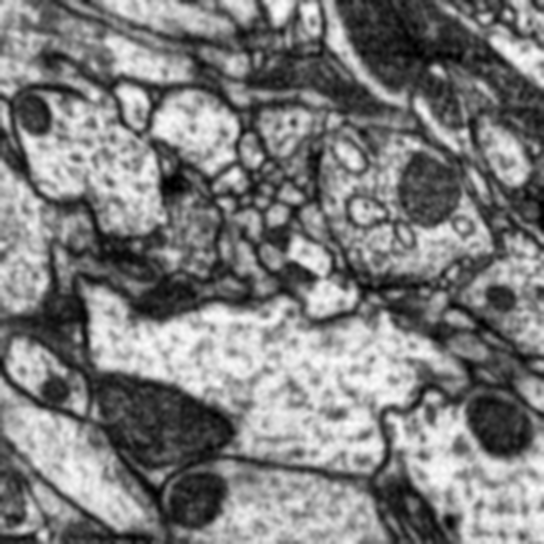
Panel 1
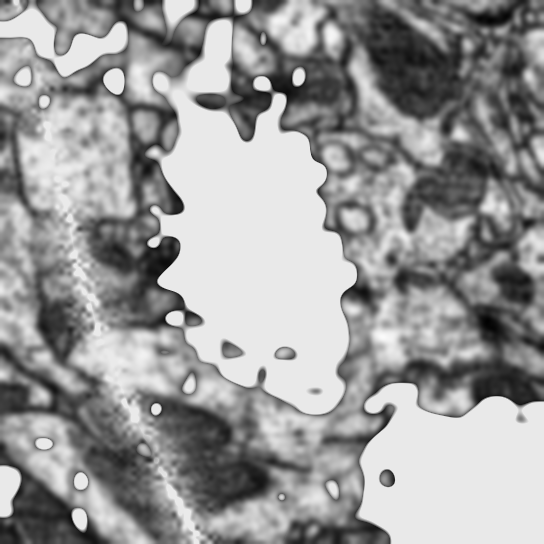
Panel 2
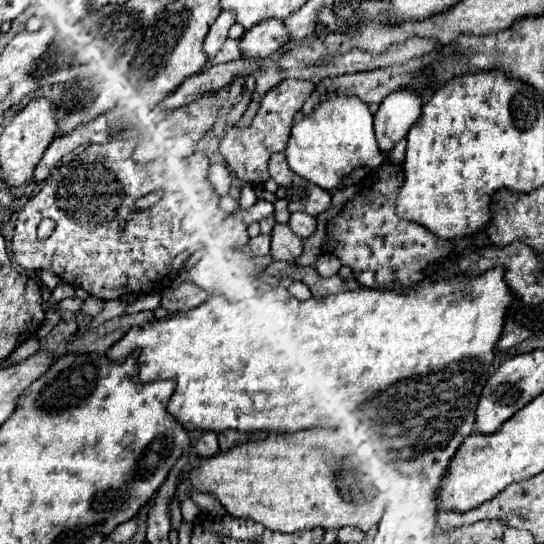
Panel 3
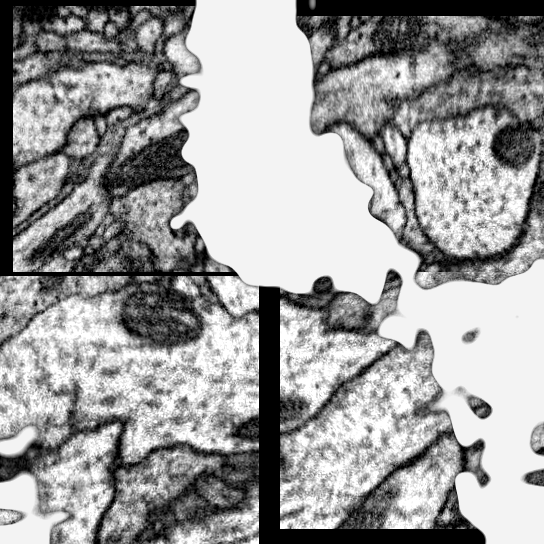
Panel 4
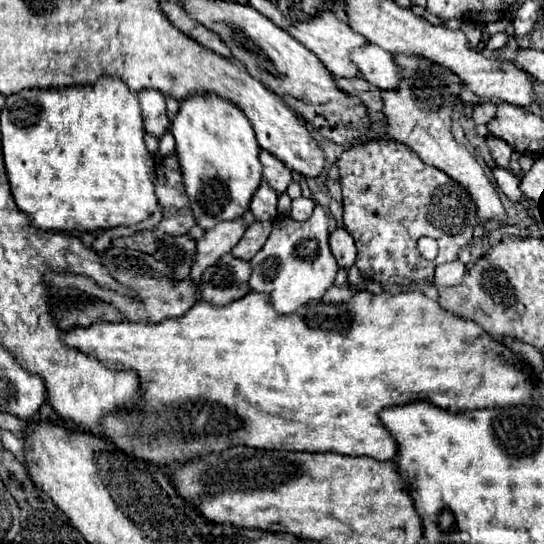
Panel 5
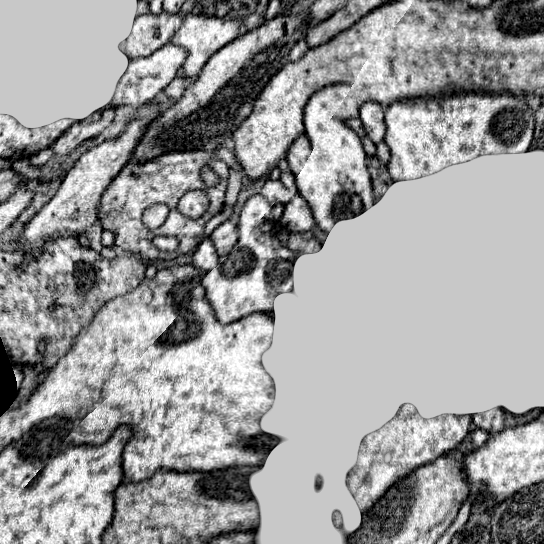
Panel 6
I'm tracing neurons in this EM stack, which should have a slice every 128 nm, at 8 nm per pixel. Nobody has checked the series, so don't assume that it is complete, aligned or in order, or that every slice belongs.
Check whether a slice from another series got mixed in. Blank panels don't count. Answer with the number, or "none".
none

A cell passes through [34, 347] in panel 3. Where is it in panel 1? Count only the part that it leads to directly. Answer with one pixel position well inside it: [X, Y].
[536, 364]

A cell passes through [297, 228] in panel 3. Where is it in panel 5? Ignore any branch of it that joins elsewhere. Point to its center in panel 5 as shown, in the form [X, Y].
[218, 242]

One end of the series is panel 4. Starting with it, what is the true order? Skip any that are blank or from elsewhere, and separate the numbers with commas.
4, 6, 5, 2, 1, 3

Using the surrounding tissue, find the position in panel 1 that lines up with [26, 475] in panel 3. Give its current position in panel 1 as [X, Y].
[517, 498]

